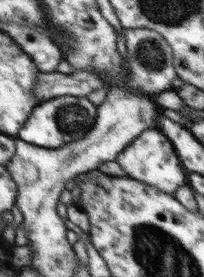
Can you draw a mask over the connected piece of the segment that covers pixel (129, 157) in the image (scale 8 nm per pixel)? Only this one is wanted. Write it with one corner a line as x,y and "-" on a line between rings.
158,129
146,130
116,160
128,178
175,195
176,190
185,184
186,173
178,161
179,154
168,153
170,142
162,141
162,153
158,153

